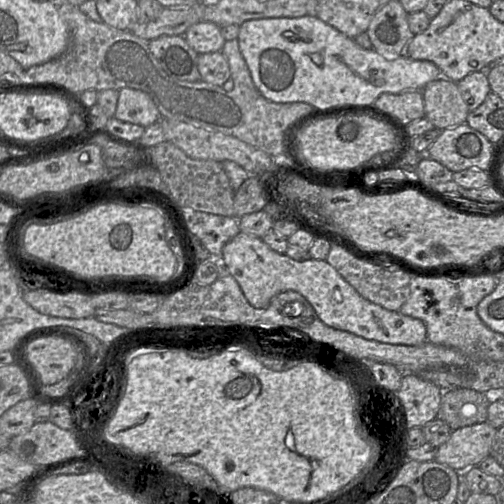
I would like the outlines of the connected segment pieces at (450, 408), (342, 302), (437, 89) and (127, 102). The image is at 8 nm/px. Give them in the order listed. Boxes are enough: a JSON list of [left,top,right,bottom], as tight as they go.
[[437,388,489,430],[221,232,427,346],[422,77,469,130],[114,88,161,128]]

